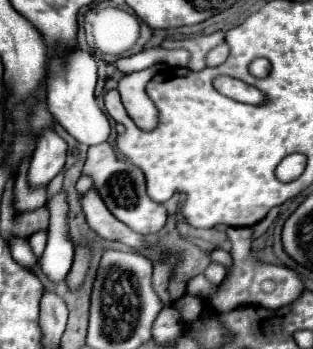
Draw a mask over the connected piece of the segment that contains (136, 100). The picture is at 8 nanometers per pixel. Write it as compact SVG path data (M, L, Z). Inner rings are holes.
M155 65L155 67L143 69L143 71L123 75L123 79L119 81L119 87L117 87L127 115L143 131L151 131L157 127L157 107L147 97L145 85L151 81L151 77L159 69L161 69L161 65Z

